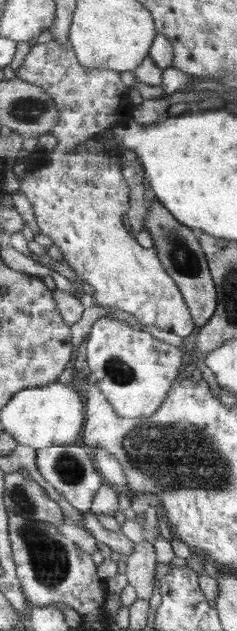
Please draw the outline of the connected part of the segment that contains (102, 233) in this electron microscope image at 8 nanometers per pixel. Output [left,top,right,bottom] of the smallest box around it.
[17,39,195,338]

